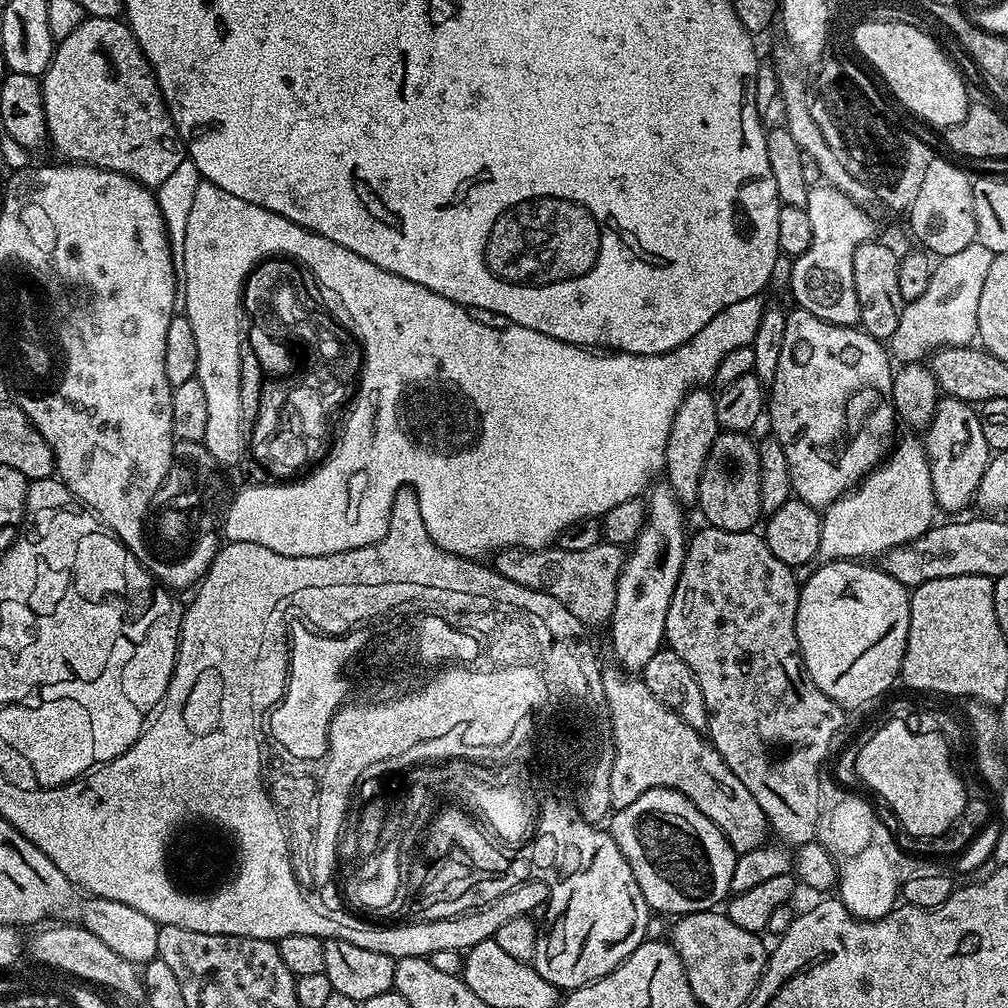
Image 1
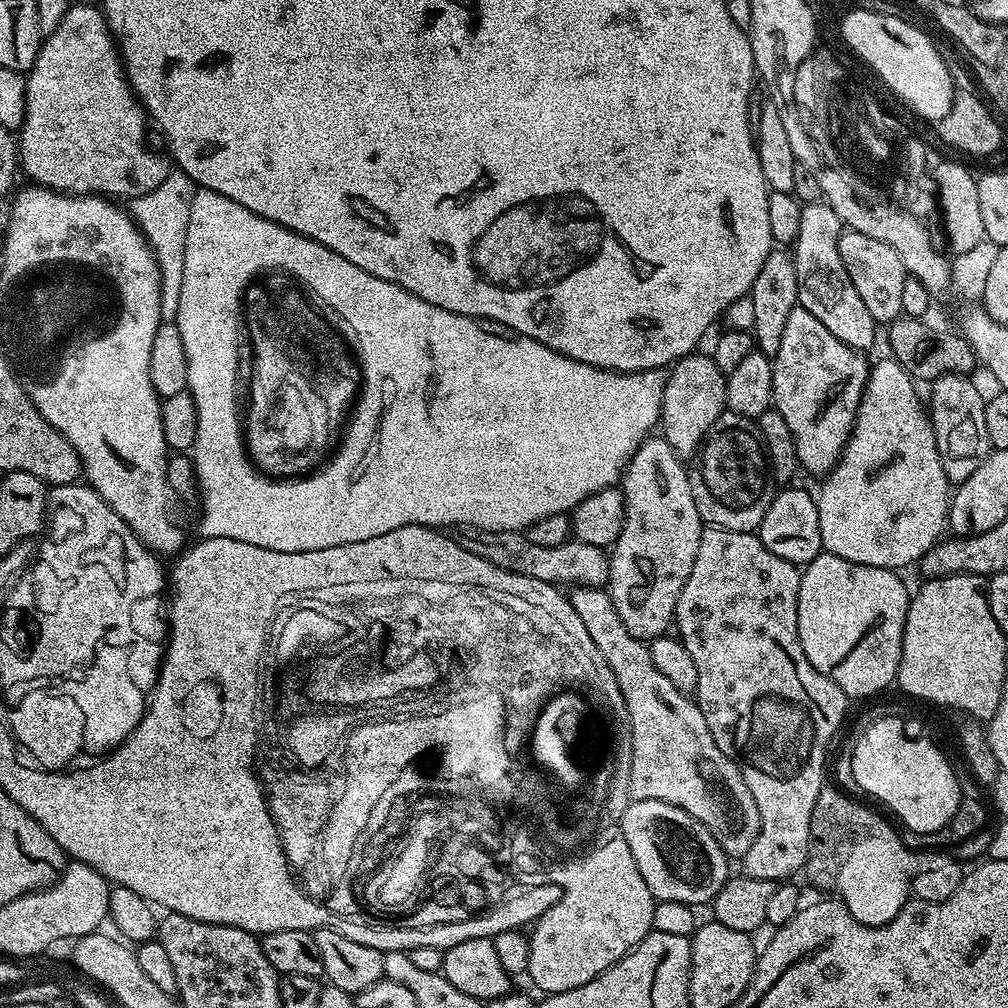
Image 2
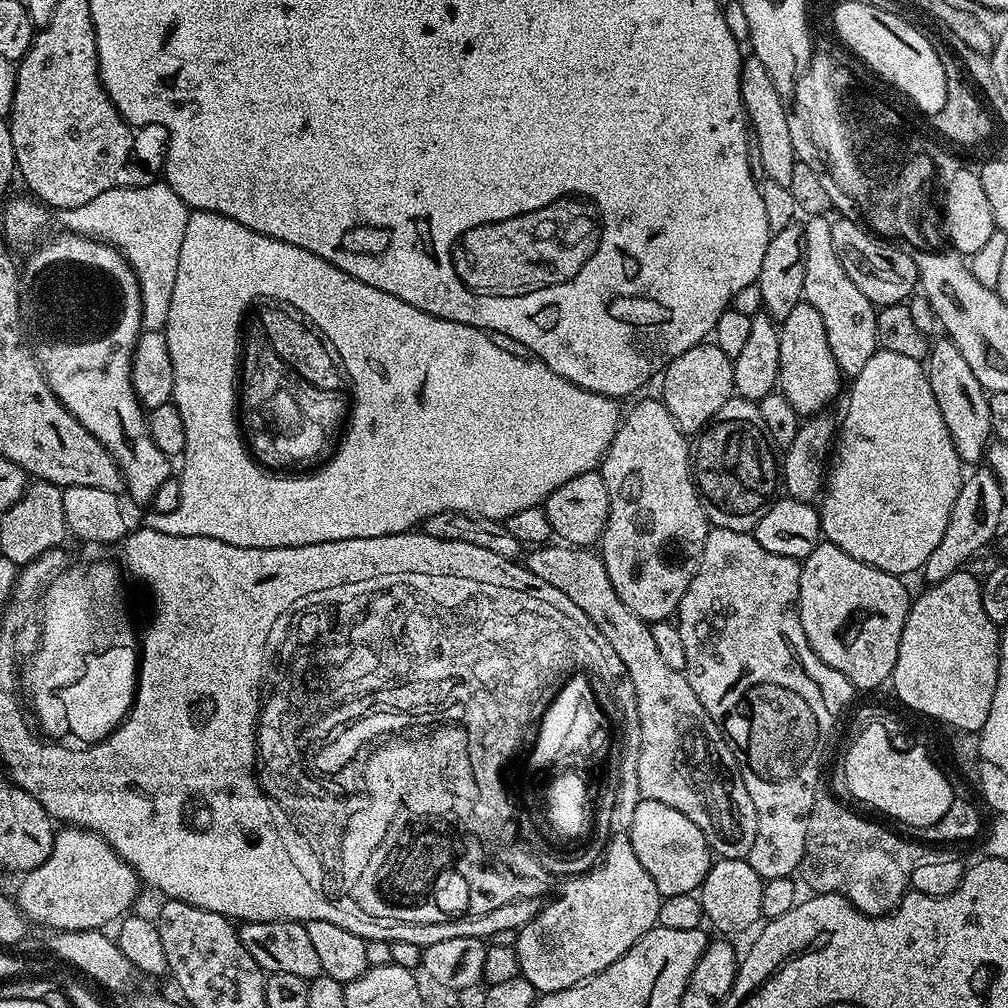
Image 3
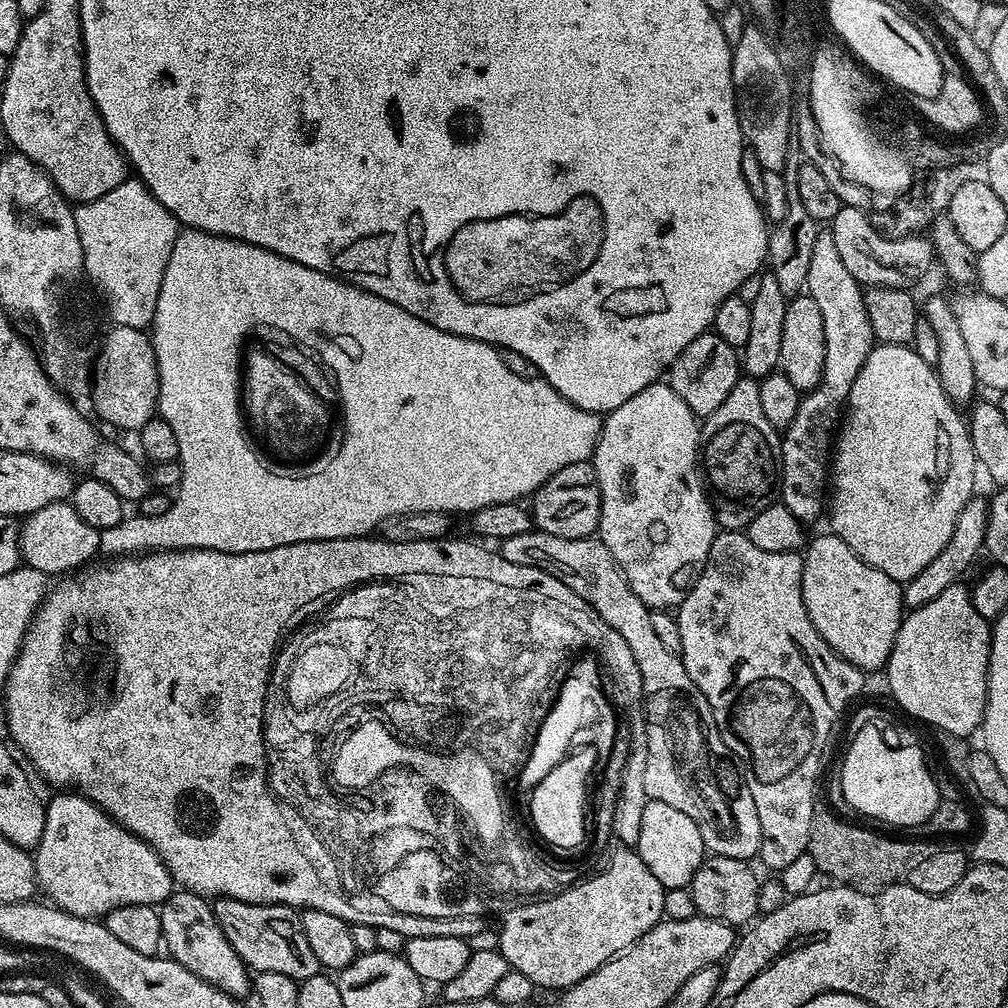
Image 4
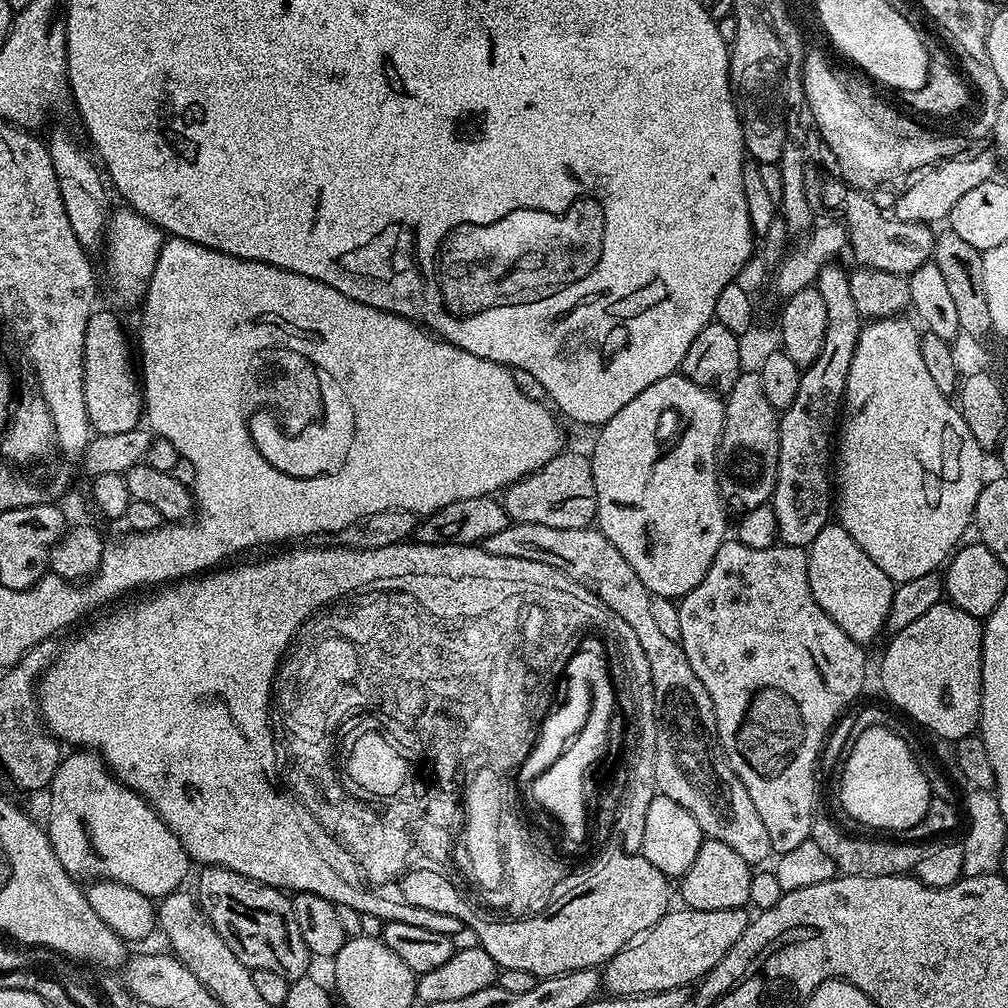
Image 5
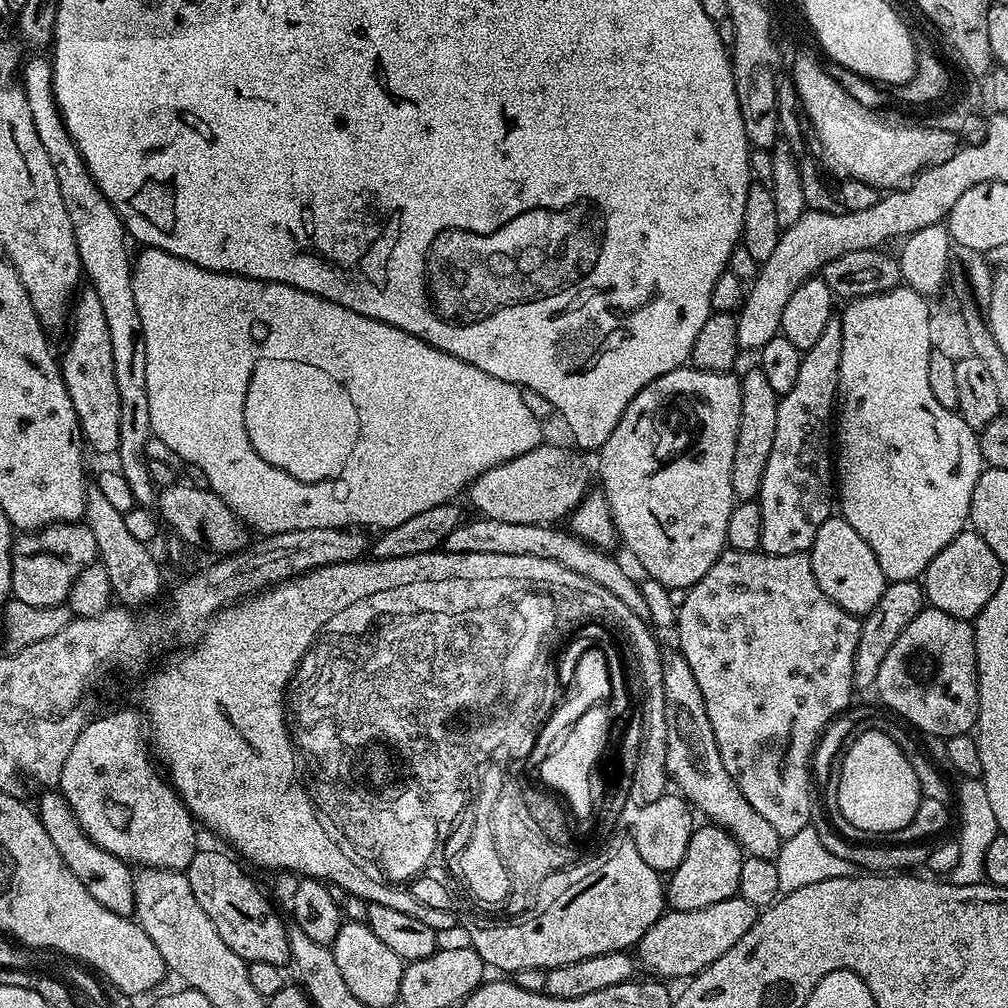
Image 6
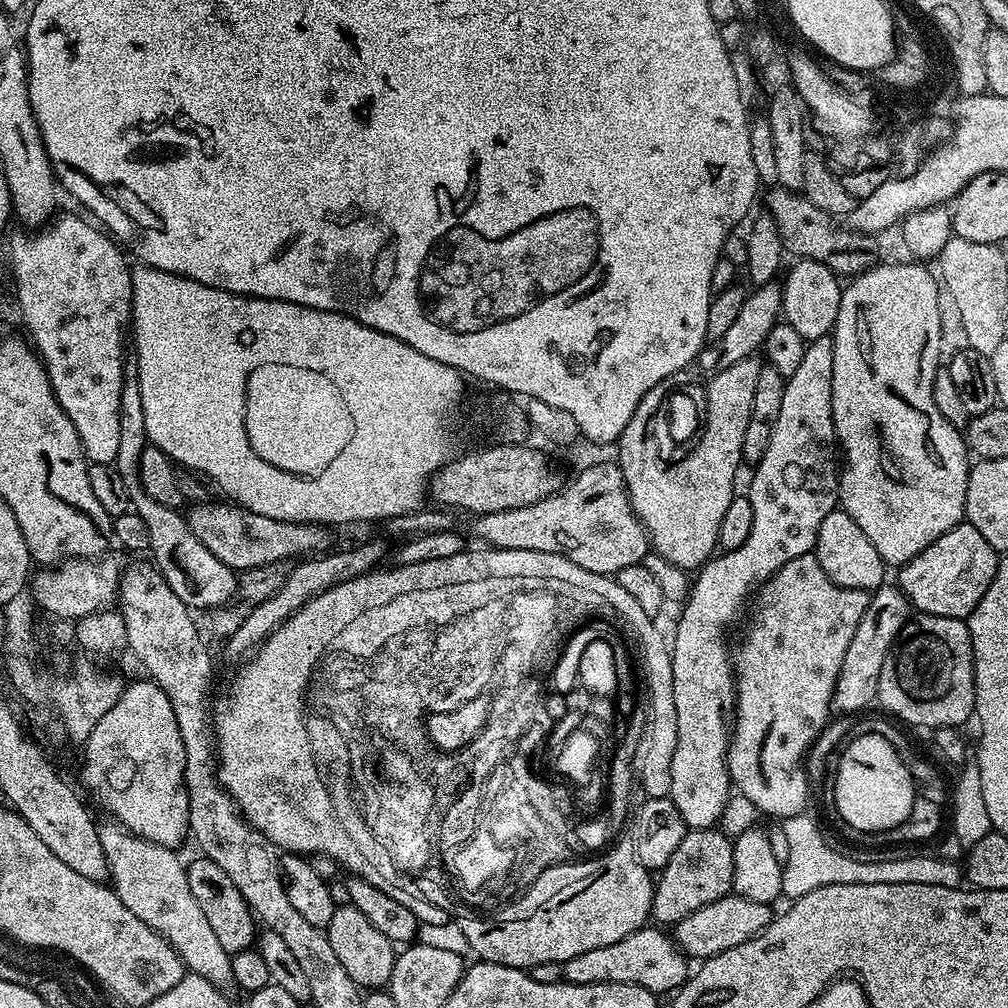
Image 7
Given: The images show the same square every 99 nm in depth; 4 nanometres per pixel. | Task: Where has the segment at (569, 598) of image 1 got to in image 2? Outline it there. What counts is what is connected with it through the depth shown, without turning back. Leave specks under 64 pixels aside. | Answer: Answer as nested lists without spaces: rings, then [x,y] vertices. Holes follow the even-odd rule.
[[[481,528],[459,529],[454,539],[462,550],[470,550],[470,554],[478,554],[478,558],[486,558],[494,566],[502,570],[517,572],[530,578],[538,578],[547,584],[557,586],[579,586],[582,588],[604,588],[608,583],[609,553],[598,546],[590,546],[586,542],[569,538],[562,546],[534,546],[525,538],[523,531],[482,530]]]

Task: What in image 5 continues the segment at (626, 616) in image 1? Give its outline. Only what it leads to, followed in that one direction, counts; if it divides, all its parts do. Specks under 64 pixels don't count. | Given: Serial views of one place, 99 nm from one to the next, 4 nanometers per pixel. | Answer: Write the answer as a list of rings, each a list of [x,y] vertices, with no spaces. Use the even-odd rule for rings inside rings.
[[[673,374],[654,382],[654,386],[646,386],[646,390],[642,390],[638,398],[630,398],[630,402],[626,402],[626,406],[622,406],[622,410],[618,410],[614,418],[599,425],[597,432],[600,433],[596,436],[596,445],[593,446],[592,452],[590,451],[594,486],[598,494],[594,524],[614,546],[614,550],[618,550],[618,554],[622,554],[622,558],[630,562],[630,570],[634,570],[634,574],[642,578],[642,586],[646,586],[652,596],[682,598],[687,592],[694,590],[694,586],[698,586],[698,582],[706,578],[706,570],[710,570],[710,562],[714,562],[714,554],[718,554],[718,546],[722,546],[729,535],[730,524],[728,528],[728,516],[724,513],[726,501],[720,494],[720,481],[716,471],[716,453],[720,446],[723,425],[724,400],[708,389],[690,382],[690,378],[682,374]]]

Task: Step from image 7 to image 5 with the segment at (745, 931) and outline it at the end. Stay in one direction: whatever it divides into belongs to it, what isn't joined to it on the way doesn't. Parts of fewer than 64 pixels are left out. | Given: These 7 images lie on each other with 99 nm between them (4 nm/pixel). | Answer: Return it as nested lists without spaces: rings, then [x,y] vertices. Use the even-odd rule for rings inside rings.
[[[681,907],[679,911],[665,912],[654,927],[608,959],[602,968],[602,988],[605,993],[614,996],[645,996],[647,992],[695,985],[707,976],[710,969],[718,966],[730,946],[742,938],[750,922],[747,907],[705,912]]]

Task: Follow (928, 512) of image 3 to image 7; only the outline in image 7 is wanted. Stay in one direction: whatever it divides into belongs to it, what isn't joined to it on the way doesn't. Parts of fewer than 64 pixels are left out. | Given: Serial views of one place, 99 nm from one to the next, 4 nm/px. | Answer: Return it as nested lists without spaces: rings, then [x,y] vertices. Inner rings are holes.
[[[908,262],[912,264],[883,264],[877,263],[862,275],[849,279],[843,285],[838,306],[838,318],[836,326],[830,335],[834,346],[834,378],[832,379],[832,417],[834,418],[834,430],[836,431],[836,443],[842,453],[842,467],[839,469],[840,498],[839,507],[854,522],[858,522],[862,534],[870,538],[874,550],[884,560],[885,565],[899,566],[910,562],[930,542],[942,538],[956,524],[965,519],[964,507],[966,506],[967,480],[970,469],[970,453],[965,437],[961,429],[950,426],[942,414],[938,414],[938,406],[934,406],[934,394],[932,383],[936,377],[936,369],[941,367],[942,353],[940,335],[942,334],[942,322],[940,313],[942,309],[942,288],[937,277],[927,272],[925,265],[920,262]]]

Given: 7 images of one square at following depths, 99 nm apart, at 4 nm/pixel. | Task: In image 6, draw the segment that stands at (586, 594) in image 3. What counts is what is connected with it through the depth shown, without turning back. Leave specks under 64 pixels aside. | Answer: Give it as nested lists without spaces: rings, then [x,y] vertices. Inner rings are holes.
[[[483,518],[468,519],[460,523],[450,534],[446,534],[443,551],[454,554],[518,554],[519,556],[533,556],[546,558],[566,566],[566,570],[574,570],[574,574],[582,574],[582,578],[590,578],[598,582],[614,598],[630,606],[634,614],[647,617],[646,601],[642,599],[642,592],[637,577],[632,577],[618,561],[605,549],[596,548],[585,540],[578,539],[571,531],[560,526],[545,526],[543,524],[515,524],[514,522],[498,522]],[[678,650],[663,653],[662,682],[666,702],[666,770],[675,791],[688,801],[697,813],[700,812],[718,828],[730,833],[748,856],[775,861],[779,856],[782,838],[750,802],[738,790],[732,775],[726,770],[718,754],[718,742],[706,714],[706,702],[698,682],[694,682],[694,670]]]

